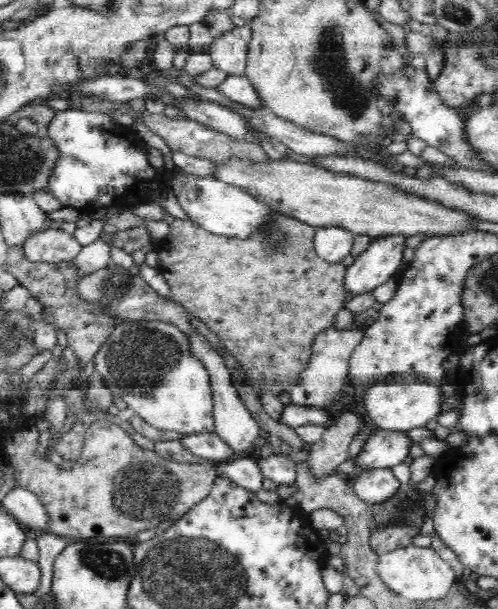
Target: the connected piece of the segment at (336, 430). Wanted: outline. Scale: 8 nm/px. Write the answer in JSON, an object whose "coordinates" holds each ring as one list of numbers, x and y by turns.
{"coordinates":[[347,411,336,416,325,429,324,436,311,444,308,456,310,473,314,477,334,475,336,469,349,460,348,445,363,426,359,414]]}

